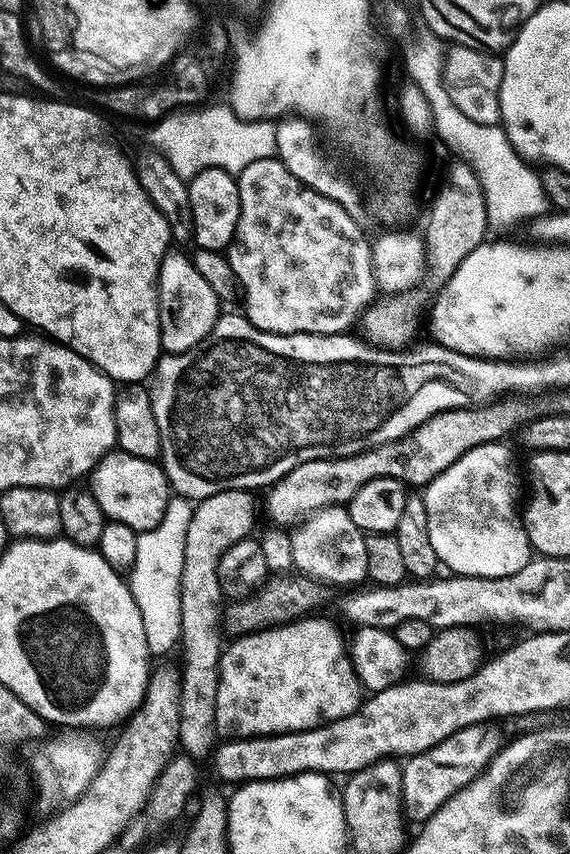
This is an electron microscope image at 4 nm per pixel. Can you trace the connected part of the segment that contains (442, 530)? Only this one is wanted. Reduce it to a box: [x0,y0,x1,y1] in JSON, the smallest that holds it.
[422,442,534,578]

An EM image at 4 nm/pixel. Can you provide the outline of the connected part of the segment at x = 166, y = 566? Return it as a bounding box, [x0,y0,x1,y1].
[130,495,194,658]

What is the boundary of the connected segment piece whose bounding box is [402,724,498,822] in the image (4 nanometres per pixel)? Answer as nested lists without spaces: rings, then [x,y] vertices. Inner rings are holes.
[[[485,725],[466,726],[450,738],[438,742],[430,750],[417,756],[409,756],[402,767],[402,798],[404,799],[404,815],[409,821],[423,822],[439,810],[439,808],[458,790],[480,775],[487,768],[498,751],[496,736],[486,731]]]

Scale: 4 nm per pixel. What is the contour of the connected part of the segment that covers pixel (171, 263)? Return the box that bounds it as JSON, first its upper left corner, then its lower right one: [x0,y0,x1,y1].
[156,250,222,353]

